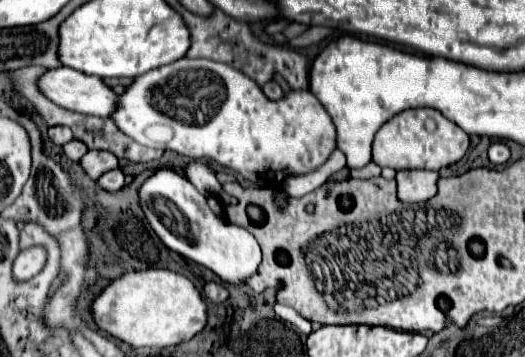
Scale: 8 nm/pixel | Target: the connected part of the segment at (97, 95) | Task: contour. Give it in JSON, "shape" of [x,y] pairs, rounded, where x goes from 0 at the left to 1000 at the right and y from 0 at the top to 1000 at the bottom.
{"shape":[[[133,188],[99,193],[99,199],[91,199],[88,210],[76,216],[72,238],[91,277],[99,277],[107,294],[133,305],[133,311],[149,311],[149,317],[179,322],[179,328],[210,328],[221,311],[225,261],[217,261],[194,221],[152,204],[145,193],[133,193]]]}

